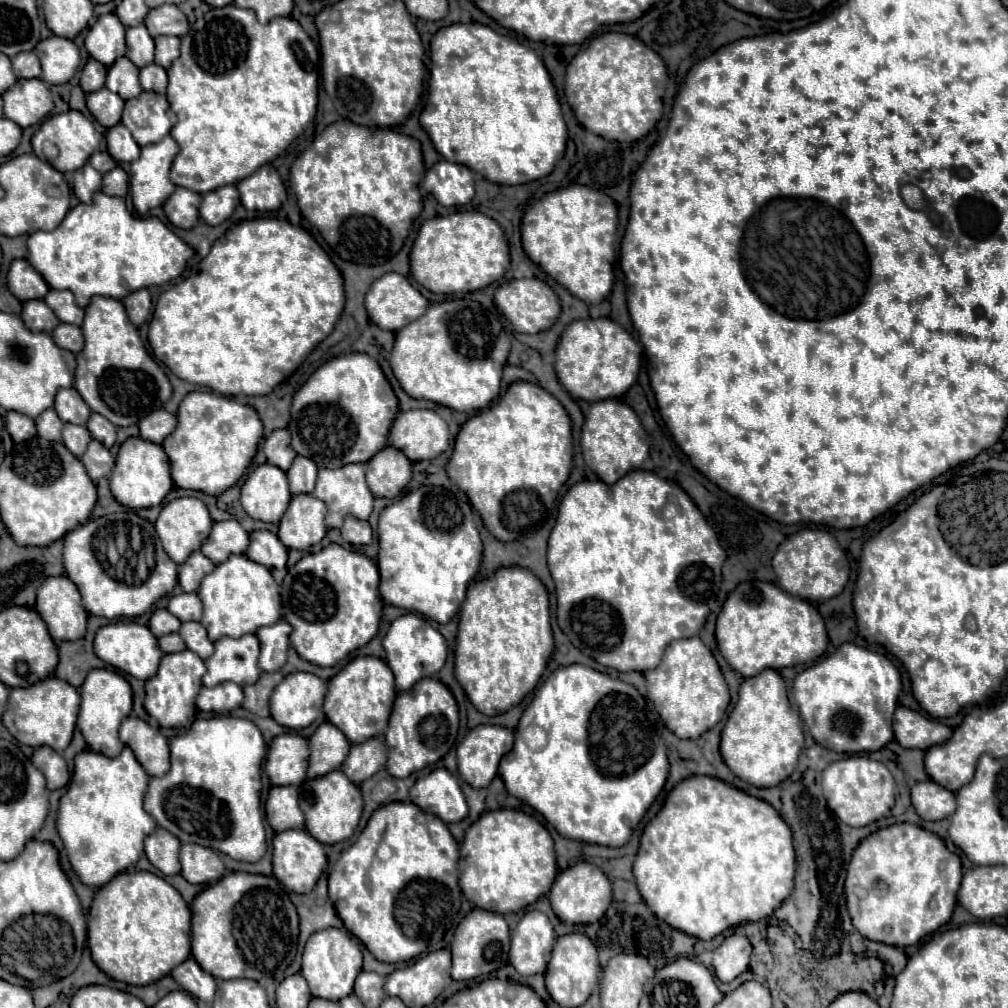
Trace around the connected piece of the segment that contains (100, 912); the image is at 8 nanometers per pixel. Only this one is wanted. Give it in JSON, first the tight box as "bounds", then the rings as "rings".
{"bounds":[87,870,191,986],"rings":[[[135,870],[117,874],[107,886],[95,892],[91,904],[91,922],[87,918],[87,938],[95,964],[111,978],[127,984],[145,986],[167,976],[179,962],[185,962],[191,955],[191,910],[183,896],[161,876]]]}

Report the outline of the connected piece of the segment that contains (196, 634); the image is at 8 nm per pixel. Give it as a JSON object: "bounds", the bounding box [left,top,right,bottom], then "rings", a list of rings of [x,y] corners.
{"bounds":[179,622,213,660],"rings":[[[183,622],[179,634],[185,640],[187,648],[195,652],[199,658],[207,660],[213,654],[213,642],[209,640],[207,630],[203,628],[201,622]]]}

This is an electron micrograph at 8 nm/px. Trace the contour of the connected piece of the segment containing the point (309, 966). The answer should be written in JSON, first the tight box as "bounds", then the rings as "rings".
{"bounds":[301,928,363,1000],"rings":[[[325,928],[309,936],[303,950],[301,974],[305,976],[313,996],[325,1000],[341,1000],[353,992],[353,982],[361,972],[361,964],[363,964],[363,954],[355,944],[355,940],[349,936],[349,932],[339,928]]]}

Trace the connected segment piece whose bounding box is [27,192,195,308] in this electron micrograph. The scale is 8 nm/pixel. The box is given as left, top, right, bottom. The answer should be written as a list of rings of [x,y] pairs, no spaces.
[[[97,192],[91,204],[77,204],[69,210],[65,220],[59,228],[51,232],[33,232],[27,240],[27,260],[39,274],[43,274],[45,282],[55,290],[71,290],[75,296],[75,304],[85,308],[93,296],[109,296],[123,300],[127,294],[147,288],[147,286],[161,286],[173,278],[177,278],[187,260],[195,254],[195,250],[185,244],[171,228],[167,228],[159,218],[143,218],[127,210],[123,198],[107,196]]]

